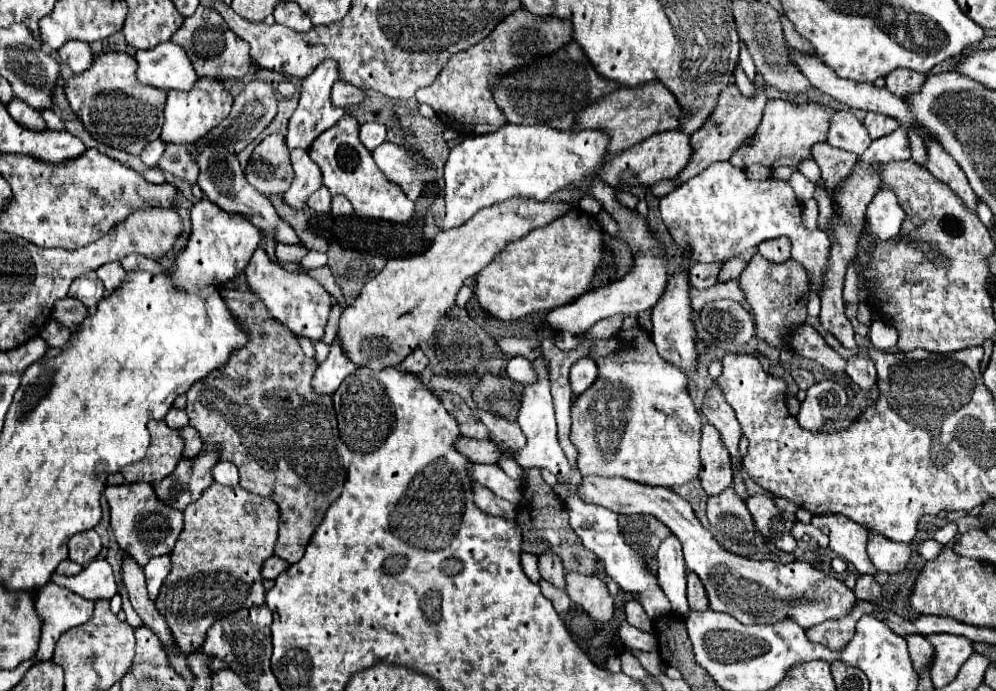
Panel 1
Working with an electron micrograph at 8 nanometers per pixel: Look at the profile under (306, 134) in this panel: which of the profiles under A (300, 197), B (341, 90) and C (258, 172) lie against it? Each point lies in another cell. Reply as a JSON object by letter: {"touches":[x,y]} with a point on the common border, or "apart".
{"A":{"touches":[299,147]},"B":{"touches":[330,97]},"C":{"touches":[286,143]}}

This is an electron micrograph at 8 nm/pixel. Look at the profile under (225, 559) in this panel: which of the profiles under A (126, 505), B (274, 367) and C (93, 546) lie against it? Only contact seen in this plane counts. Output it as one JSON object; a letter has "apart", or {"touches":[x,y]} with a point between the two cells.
{"A":{"touches":[179,533]},"B":{"touches":[277,507]},"C":"apart"}

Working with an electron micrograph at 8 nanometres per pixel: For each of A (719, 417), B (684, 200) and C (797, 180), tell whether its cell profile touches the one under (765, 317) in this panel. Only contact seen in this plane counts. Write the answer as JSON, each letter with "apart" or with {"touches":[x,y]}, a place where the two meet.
{"A":"apart","B":{"touches":[805,271]},"C":"apart"}

